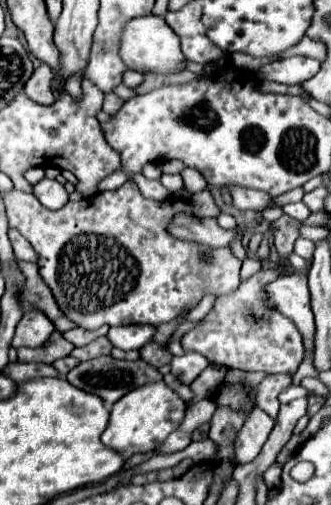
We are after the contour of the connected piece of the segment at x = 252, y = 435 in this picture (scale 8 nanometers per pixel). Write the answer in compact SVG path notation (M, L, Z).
M261 408L251 410L235 442L239 464L251 462L261 452L261 446L267 442L273 426L275 426L275 420L269 414L265 414Z

